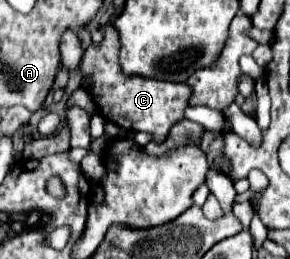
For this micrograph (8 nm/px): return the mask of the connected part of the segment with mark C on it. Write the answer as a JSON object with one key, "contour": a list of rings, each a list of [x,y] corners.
{"contour":[[[105,24],[101,26],[101,32],[103,32],[103,40],[99,44],[91,42],[79,64],[83,78],[89,80],[89,94],[95,106],[99,108],[101,116],[117,124],[119,128],[127,132],[145,132],[157,144],[165,142],[171,126],[185,118],[185,108],[189,106],[189,100],[193,94],[191,86],[181,82],[165,82],[165,80],[123,74],[119,64],[121,40],[119,40],[117,28],[113,28],[111,24]]]}

